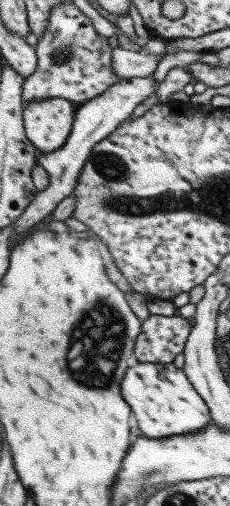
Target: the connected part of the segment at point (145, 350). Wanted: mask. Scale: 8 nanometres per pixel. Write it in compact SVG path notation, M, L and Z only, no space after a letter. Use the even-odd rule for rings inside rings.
M150 314L141 325L141 332L137 335L134 353L140 363L173 363L178 353L185 348L191 332L192 320L180 315L162 316Z

